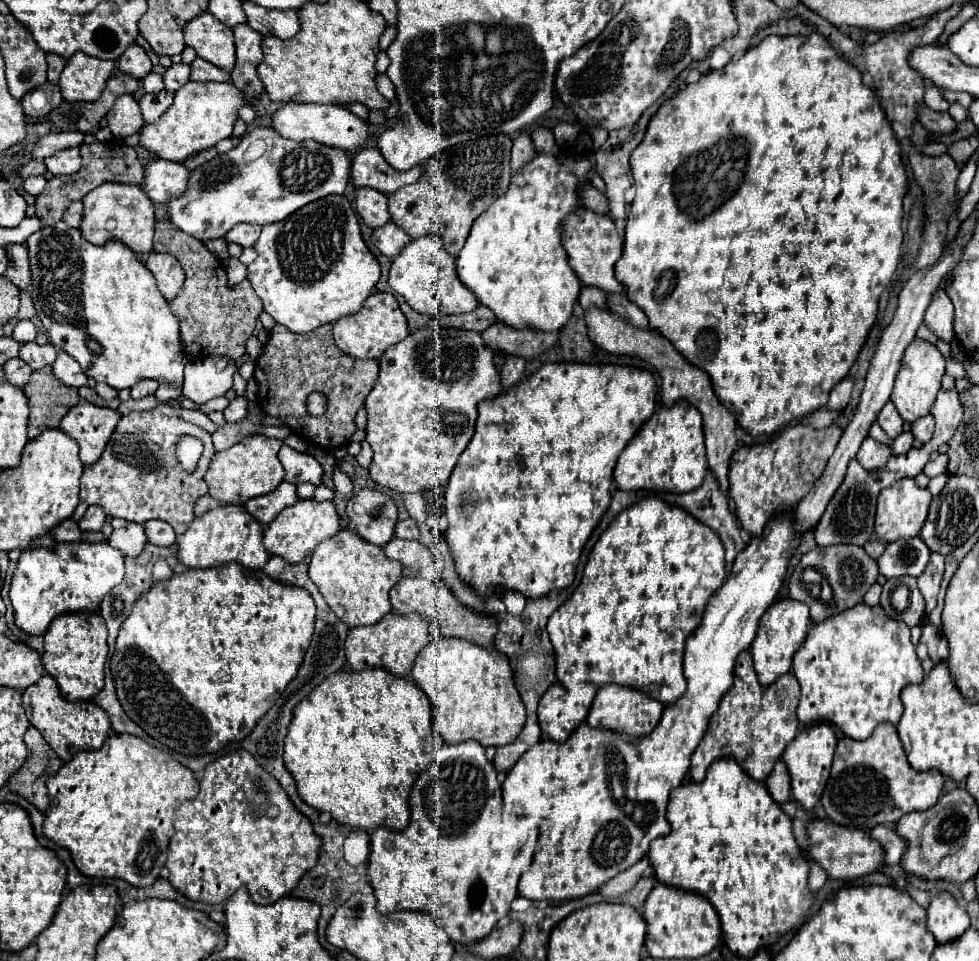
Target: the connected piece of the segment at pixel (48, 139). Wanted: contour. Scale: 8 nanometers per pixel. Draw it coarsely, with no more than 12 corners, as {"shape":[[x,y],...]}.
{"shape":[[54,133],[36,141],[32,159],[46,157],[66,147],[82,145],[84,135]]}

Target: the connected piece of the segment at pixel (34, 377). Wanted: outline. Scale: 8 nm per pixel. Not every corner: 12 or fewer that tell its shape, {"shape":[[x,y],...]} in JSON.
{"shape":[[52,367],[34,371],[22,391],[30,401],[30,441],[80,401]]}

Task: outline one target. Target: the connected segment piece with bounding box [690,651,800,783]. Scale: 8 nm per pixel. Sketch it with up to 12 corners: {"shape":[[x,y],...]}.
{"shape":[[744,651],[690,777],[734,757],[764,781],[796,737],[792,673],[760,687]]}

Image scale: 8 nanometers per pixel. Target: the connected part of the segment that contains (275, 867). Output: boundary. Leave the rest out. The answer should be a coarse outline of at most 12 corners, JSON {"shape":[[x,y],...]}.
{"shape":[[238,749],[180,803],[166,879],[258,905],[316,865],[320,837]]}

